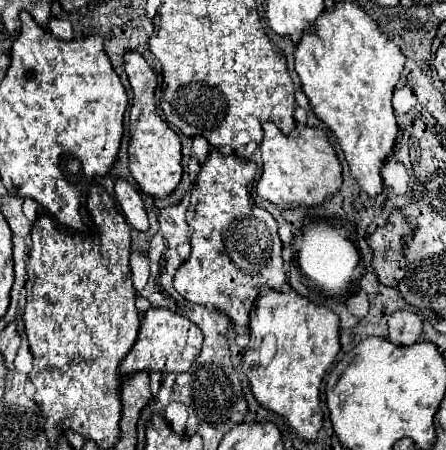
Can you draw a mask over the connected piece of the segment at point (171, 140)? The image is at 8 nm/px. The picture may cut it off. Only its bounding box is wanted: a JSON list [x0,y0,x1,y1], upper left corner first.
[124,52,182,198]

